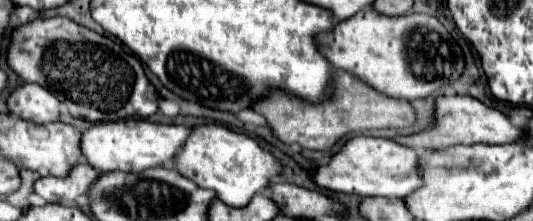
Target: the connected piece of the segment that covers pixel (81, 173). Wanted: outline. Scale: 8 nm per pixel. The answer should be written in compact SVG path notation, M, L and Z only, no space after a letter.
M77 164L65 178L45 176L35 180L33 192L45 198L47 202L73 204L79 194L87 194L87 188L95 182L95 176L99 176L95 168L91 168L89 164Z

